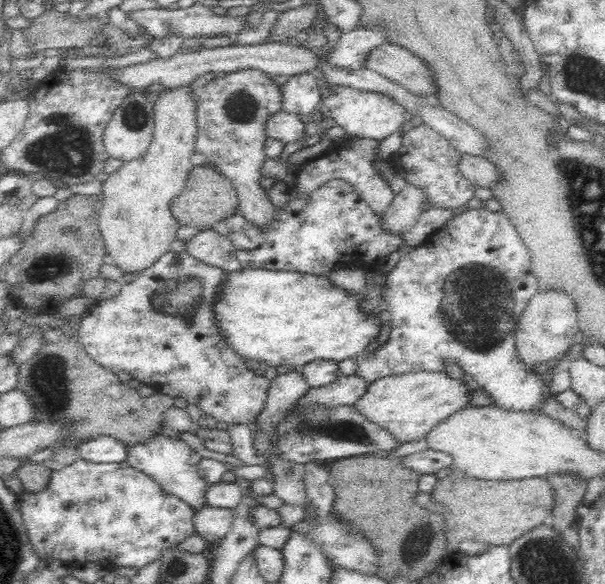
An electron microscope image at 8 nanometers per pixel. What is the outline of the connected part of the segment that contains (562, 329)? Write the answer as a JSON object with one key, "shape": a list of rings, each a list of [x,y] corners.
{"shape":[[[539,288],[529,298],[515,329],[519,355],[523,363],[539,365],[563,355],[575,342],[575,334],[581,331],[580,311],[573,295],[560,288]]]}

